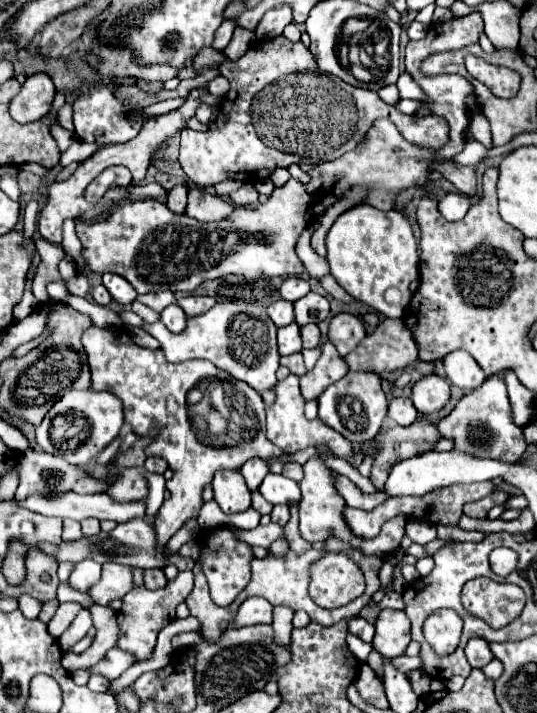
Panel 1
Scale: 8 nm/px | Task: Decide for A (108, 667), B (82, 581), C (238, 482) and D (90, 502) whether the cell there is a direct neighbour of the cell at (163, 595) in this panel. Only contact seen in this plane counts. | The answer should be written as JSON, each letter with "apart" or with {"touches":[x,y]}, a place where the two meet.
{"A":{"touches":[127,652]},"B":"apart","C":"apart","D":"apart"}

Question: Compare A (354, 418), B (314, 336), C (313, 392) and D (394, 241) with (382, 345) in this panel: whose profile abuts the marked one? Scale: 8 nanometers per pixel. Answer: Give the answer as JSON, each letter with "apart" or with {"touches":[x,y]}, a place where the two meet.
{"A":{"touches":[364,371]},"B":"apart","C":{"touches":[345,364]},"D":{"touches":[394,318]}}

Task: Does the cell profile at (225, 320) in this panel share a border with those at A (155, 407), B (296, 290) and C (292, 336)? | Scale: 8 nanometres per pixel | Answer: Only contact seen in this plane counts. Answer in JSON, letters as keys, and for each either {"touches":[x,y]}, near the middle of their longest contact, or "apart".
{"A":{"touches":[212,365]},"B":"apart","C":{"touches":[277,343]}}

